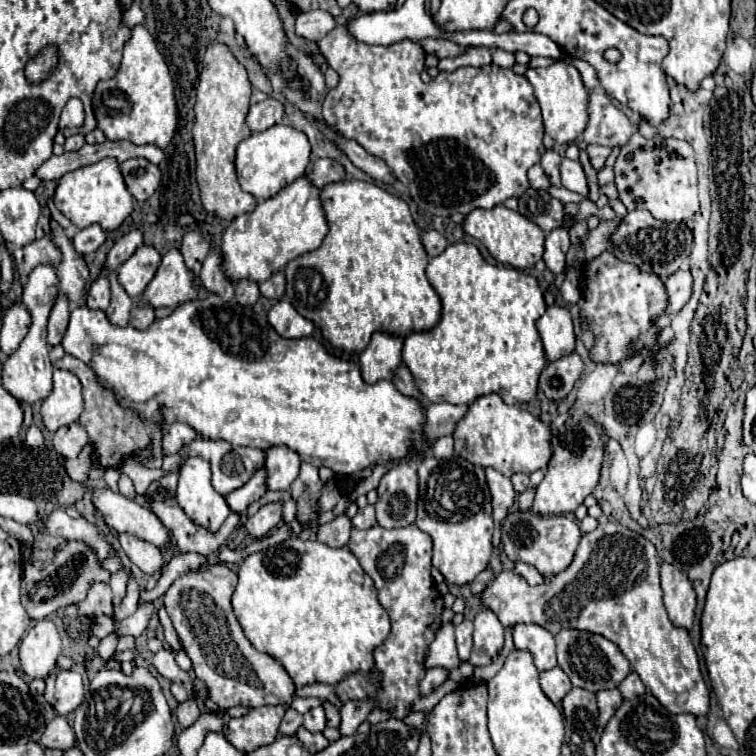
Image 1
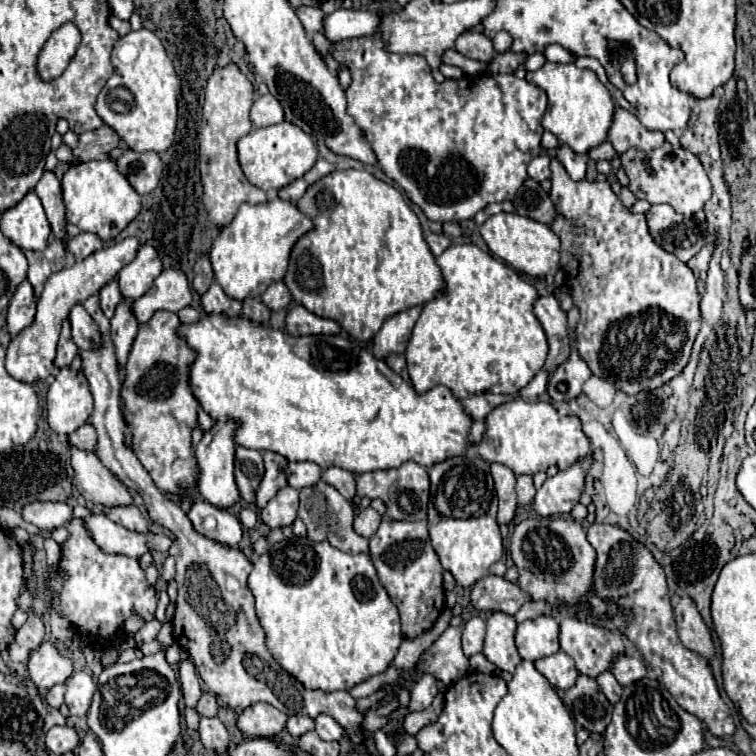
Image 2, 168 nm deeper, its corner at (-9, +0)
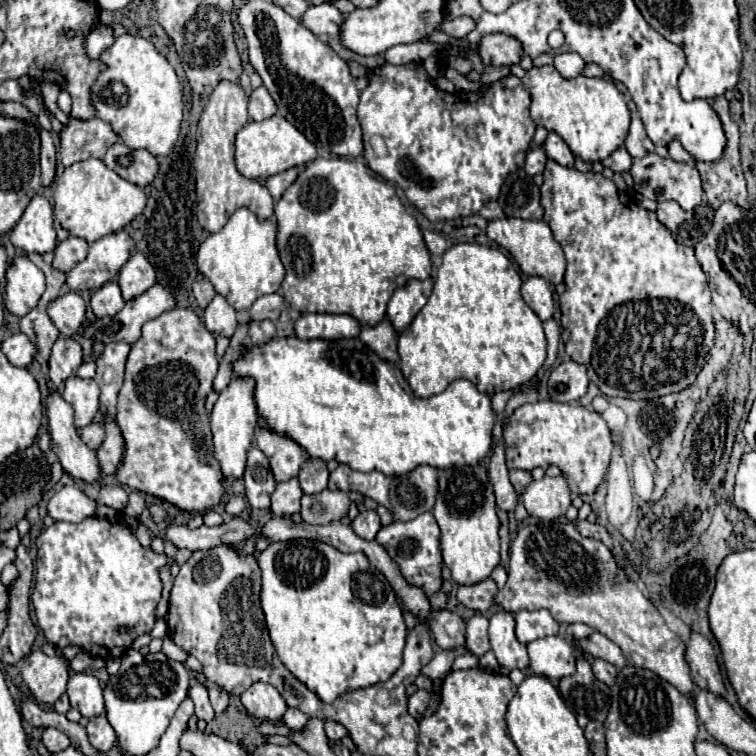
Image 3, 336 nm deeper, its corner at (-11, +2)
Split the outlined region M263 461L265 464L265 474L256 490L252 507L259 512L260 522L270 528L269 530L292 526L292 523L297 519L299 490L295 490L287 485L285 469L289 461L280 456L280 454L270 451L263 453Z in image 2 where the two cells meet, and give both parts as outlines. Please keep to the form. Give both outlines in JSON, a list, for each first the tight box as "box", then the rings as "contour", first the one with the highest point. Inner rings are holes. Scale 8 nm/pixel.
[{"box":[252,451,289,512],"contour":[[[270,451],[263,453],[263,461],[265,474],[260,485],[258,485],[252,505],[258,512],[261,512],[263,507],[267,506],[267,502],[274,498],[278,490],[287,486],[285,469],[289,461],[280,456],[280,454]]]},{"box":[260,485,299,530],"contour":[[[287,485],[278,490],[274,498],[267,502],[260,514],[260,522],[264,523],[269,530],[292,526],[297,519],[299,508],[299,490]]]}]

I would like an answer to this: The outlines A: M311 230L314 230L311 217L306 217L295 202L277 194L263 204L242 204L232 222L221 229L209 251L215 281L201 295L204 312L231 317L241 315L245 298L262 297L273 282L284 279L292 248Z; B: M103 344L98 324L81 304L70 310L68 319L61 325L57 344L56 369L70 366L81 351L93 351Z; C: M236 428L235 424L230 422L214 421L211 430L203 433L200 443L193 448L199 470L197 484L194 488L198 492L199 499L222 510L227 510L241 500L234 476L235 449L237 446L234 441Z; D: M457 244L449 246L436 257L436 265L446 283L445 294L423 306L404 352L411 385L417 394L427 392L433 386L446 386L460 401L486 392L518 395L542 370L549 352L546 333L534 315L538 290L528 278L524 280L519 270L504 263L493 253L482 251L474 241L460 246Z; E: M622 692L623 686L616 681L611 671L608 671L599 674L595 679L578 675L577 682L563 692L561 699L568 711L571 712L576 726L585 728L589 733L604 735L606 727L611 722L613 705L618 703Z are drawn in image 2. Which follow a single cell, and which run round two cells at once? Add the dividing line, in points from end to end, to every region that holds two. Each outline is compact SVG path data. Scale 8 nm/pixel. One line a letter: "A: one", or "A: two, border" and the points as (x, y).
A: two, border (215, 280), (228, 295), (242, 301)
B: two, border (67, 319), (70, 324), (71, 340), (80, 351)
C: one
D: one
E: two, border (595, 679), (602, 693), (612, 705)

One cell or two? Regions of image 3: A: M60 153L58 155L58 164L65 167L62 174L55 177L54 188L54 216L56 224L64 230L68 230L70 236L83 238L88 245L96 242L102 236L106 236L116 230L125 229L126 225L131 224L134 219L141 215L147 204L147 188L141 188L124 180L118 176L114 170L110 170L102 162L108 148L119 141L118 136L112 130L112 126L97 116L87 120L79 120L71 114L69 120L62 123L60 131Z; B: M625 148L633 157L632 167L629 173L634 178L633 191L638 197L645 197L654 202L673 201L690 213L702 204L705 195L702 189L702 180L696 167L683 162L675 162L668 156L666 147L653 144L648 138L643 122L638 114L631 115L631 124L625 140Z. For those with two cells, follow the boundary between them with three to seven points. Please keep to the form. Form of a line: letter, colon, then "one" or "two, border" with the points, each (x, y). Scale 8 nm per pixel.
A: two, border (100, 159), (88, 157), (75, 161), (65, 167)
B: two, border (669, 157), (649, 152), (646, 155), (633, 158)

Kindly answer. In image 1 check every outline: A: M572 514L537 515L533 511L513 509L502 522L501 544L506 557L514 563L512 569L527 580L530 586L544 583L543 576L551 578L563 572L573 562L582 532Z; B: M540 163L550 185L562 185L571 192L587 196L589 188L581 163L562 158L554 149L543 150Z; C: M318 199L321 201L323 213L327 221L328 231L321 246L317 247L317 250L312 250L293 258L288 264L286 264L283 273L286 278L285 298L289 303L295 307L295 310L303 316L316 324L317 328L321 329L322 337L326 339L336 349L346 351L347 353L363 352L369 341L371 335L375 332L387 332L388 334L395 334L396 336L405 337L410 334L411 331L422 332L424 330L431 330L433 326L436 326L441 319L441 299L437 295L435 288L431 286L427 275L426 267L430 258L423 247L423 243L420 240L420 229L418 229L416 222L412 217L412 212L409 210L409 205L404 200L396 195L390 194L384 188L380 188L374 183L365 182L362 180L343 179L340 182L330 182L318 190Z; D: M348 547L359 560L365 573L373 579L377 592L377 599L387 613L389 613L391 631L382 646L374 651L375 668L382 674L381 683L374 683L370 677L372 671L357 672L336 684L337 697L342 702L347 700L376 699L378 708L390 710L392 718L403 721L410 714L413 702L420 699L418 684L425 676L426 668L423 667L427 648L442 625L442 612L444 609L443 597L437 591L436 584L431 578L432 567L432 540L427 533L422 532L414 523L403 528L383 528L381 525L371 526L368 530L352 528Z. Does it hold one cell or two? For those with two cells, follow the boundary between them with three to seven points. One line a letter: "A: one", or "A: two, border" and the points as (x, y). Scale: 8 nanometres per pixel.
A: two, border (514, 563), (516, 561), (529, 563), (543, 575)
B: two, border (562, 158), (559, 165), (559, 181), (562, 184)
C: one
D: one

